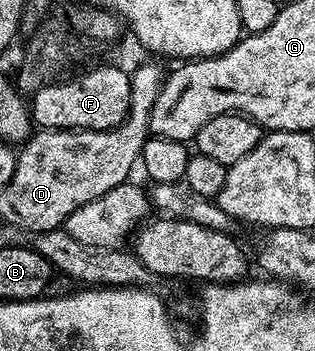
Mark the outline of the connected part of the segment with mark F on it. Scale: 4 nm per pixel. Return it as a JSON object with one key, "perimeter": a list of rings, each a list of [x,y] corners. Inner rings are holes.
{"perimeter":[[[94,67],[63,83],[47,82],[29,100],[30,118],[47,131],[112,131],[130,111],[130,75],[118,67]]]}

